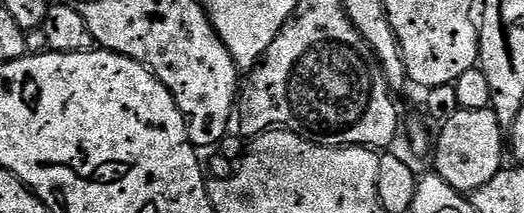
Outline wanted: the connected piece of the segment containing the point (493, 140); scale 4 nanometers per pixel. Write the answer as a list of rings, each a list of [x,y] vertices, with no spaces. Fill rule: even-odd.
[[[469,108],[459,110],[449,120],[438,127],[437,137],[433,142],[434,173],[445,184],[449,184],[459,194],[470,196],[475,190],[504,169],[503,150],[505,154],[505,128],[489,108]]]

